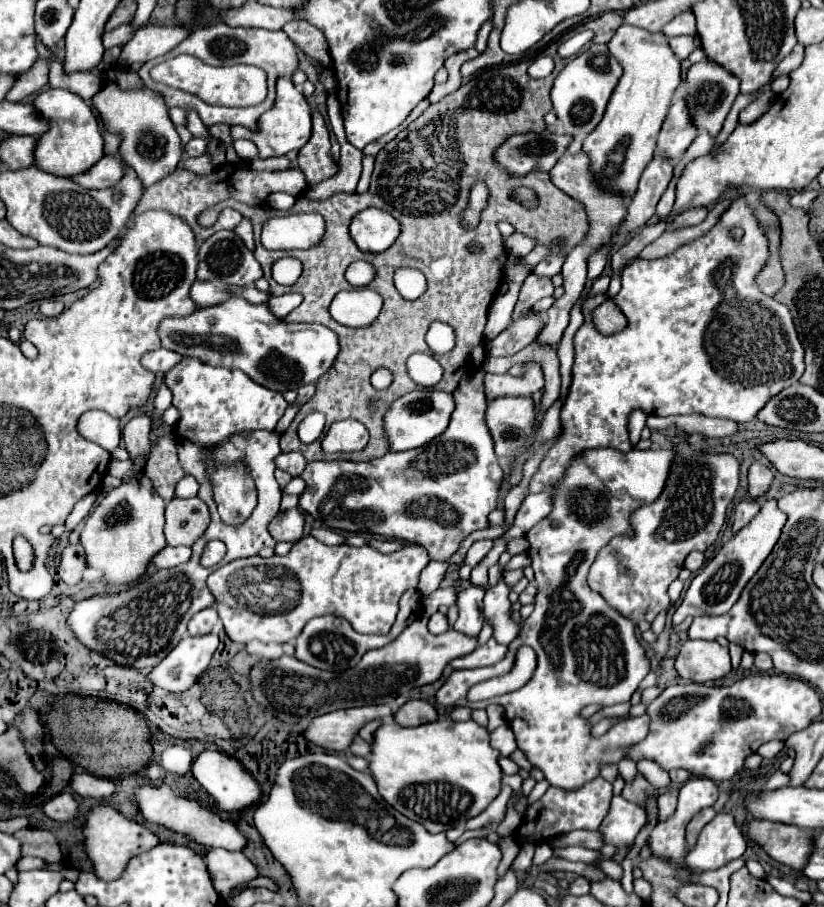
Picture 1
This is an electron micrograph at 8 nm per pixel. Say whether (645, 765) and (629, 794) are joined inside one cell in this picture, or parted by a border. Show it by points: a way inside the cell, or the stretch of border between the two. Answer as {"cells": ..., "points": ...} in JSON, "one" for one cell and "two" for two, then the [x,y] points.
{"cells":"two","points":[[638,773],[640,773],[657,791]]}

